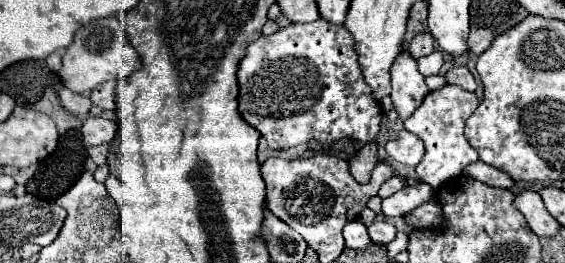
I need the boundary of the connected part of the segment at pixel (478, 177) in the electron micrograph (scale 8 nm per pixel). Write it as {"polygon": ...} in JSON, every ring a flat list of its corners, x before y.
{"polygon":[[481,161,469,165,469,167,463,171,463,175,469,177,469,179,475,179,475,181,481,181,481,183,485,183,485,185,489,185,489,187,503,187,503,189,513,187,513,179,511,179,511,177,503,175,499,169,493,169,493,167,489,167,489,165,483,165]]}

